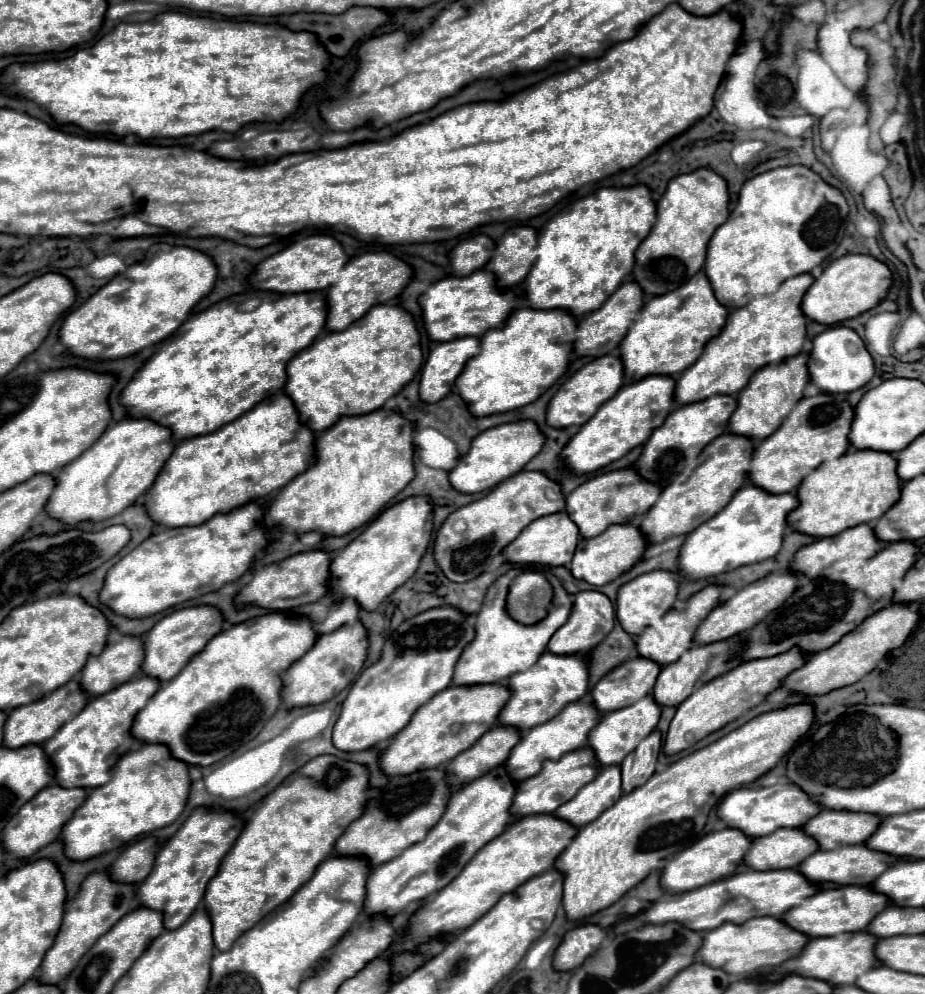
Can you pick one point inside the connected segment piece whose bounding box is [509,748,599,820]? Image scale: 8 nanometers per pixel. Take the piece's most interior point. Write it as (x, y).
(559, 780)

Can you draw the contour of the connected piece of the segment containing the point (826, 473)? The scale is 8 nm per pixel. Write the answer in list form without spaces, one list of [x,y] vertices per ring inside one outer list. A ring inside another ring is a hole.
[[[851,448],[837,464],[823,464],[805,476],[795,494],[799,496],[799,508],[787,516],[787,524],[801,534],[825,538],[883,516],[899,500],[901,480],[895,476],[895,458],[891,454]]]

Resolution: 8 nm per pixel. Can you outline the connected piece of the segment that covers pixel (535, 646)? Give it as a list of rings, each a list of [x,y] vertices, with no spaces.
[[[519,568],[509,570],[507,574],[503,574],[487,592],[485,600],[483,600],[483,608],[477,614],[477,622],[475,622],[475,640],[471,640],[471,644],[467,644],[467,648],[463,648],[457,664],[455,664],[455,672],[453,672],[453,682],[455,686],[477,686],[477,684],[497,684],[507,680],[509,676],[517,674],[517,672],[525,672],[527,668],[531,668],[539,656],[545,652],[549,638],[553,636],[553,632],[565,624],[565,620],[569,618],[571,606],[573,606],[573,596],[569,596],[561,582],[547,572],[547,580],[553,586],[555,592],[555,600],[549,606],[547,616],[537,622],[537,624],[521,624],[515,622],[507,610],[505,610],[505,602],[507,602],[507,594],[509,594],[509,584],[519,576]]]

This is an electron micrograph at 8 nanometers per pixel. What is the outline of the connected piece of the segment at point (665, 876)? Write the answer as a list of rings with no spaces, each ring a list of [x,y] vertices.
[[[733,828],[711,832],[711,834],[703,836],[701,840],[697,840],[695,844],[691,844],[689,848],[681,850],[673,860],[669,860],[665,864],[661,880],[659,880],[661,888],[667,892],[689,892],[703,884],[725,878],[735,872],[735,868],[743,860],[743,854],[747,852],[749,846],[751,846],[751,840],[747,836],[743,836],[743,832],[735,832]]]

